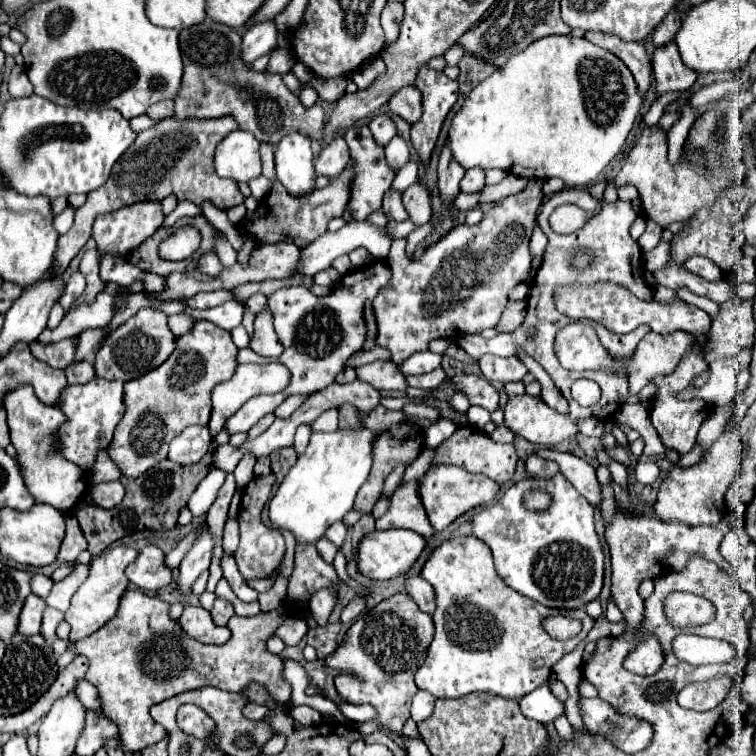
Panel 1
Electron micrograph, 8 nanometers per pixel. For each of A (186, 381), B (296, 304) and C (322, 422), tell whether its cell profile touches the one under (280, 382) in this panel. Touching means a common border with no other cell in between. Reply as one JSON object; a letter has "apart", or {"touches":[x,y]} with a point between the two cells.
{"A":{"touches":[214,387]},"B":{"touches":[266,393]},"C":"apart"}

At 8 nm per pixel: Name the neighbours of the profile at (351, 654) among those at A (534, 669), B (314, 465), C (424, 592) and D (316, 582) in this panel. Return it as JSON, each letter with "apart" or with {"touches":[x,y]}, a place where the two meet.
{"A":{"touches":[426,653]},"B":"apart","C":{"touches":[417,604]},"D":"apart"}

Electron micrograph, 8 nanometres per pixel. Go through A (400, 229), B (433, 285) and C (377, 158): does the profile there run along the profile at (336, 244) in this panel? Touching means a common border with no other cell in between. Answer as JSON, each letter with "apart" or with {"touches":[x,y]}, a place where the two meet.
{"A":{"touches":[389,232]},"B":{"touches":[389,248]},"C":{"touches":[357,220]}}

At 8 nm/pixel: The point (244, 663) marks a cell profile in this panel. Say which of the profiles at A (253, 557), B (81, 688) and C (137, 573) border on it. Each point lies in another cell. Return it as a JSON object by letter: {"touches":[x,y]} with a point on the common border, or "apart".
{"A":"apart","B":{"touches":[99,696]},"C":{"touches":[141,589]}}

